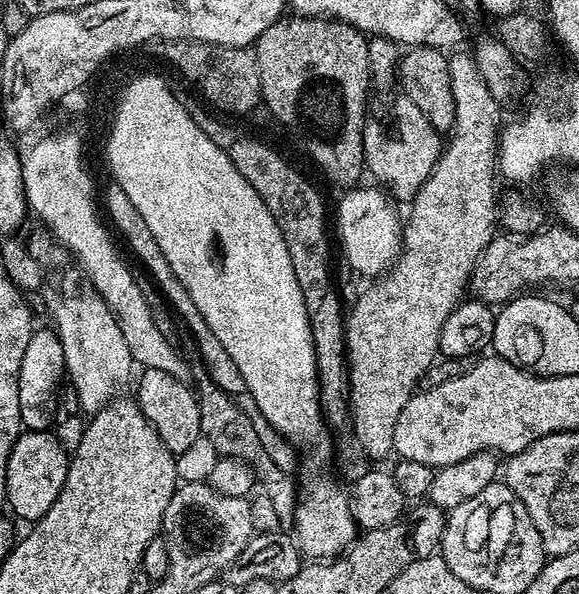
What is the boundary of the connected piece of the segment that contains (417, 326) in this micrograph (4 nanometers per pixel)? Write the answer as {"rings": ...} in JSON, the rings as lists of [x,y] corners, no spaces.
{"rings":[[[451,54],[449,60],[448,77],[452,81],[456,113],[448,142],[442,148],[442,155],[434,166],[434,172],[424,181],[424,185],[409,204],[410,216],[407,219],[405,216],[404,219],[402,249],[394,266],[377,281],[371,282],[374,284],[355,301],[354,308],[351,311],[349,308],[345,316],[350,416],[364,455],[374,461],[393,452],[396,417],[400,417],[400,409],[408,405],[410,396],[421,384],[423,373],[439,358],[440,329],[448,313],[452,313],[452,309],[463,298],[478,258],[496,234],[494,175],[496,179],[496,156],[500,132],[504,127],[503,108],[492,97],[473,54]]]}

